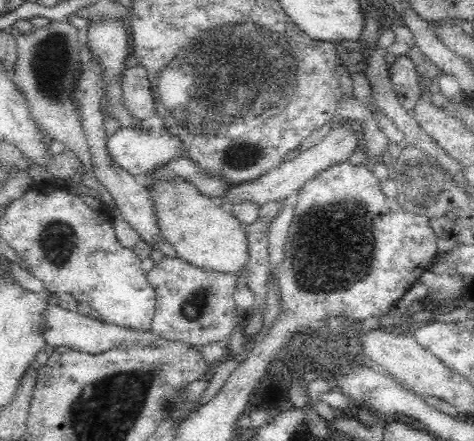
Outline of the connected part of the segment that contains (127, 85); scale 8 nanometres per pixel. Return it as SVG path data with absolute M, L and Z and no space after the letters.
M139 64L121 74L121 101L135 119L145 120L156 114L156 102L147 69Z

